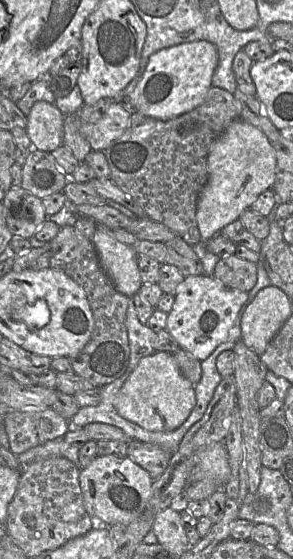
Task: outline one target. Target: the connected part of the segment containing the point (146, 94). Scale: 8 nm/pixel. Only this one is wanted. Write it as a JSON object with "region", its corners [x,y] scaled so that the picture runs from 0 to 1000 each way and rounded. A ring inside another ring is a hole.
{"region":[[[700,72],[631,75],[522,95],[464,157],[457,199],[543,215],[580,215],[693,184],[744,116],[737,82]]]}

